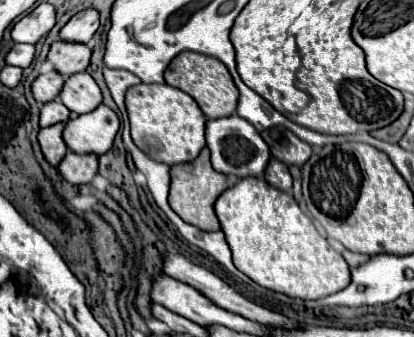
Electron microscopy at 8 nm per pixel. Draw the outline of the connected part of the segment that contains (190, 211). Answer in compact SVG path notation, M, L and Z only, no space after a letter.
M204 148L200 156L194 162L188 164L176 164L170 168L172 184L170 184L170 206L172 210L186 222L202 228L202 230L220 230L220 220L214 212L214 202L218 196L232 186L230 176L220 174L210 164L210 150Z

